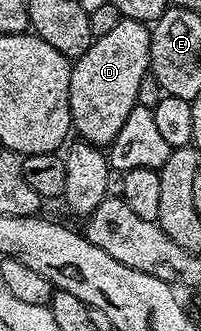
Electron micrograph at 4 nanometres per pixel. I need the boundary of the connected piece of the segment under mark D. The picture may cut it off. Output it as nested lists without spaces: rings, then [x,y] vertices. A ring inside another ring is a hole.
[[[120,18],[110,33],[95,37],[85,53],[71,63],[69,109],[74,134],[82,142],[106,148],[121,133],[125,117],[137,105],[137,88],[151,65],[151,32],[148,24]]]

